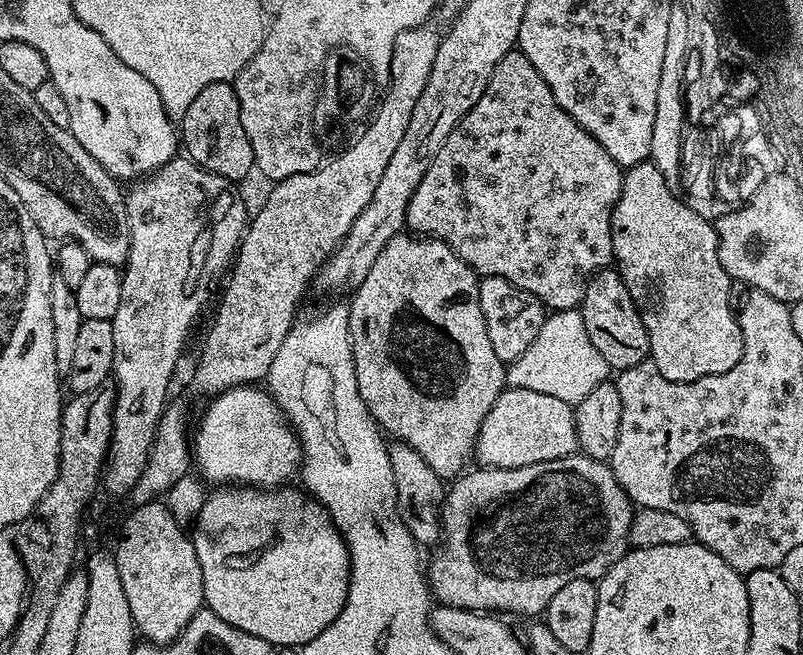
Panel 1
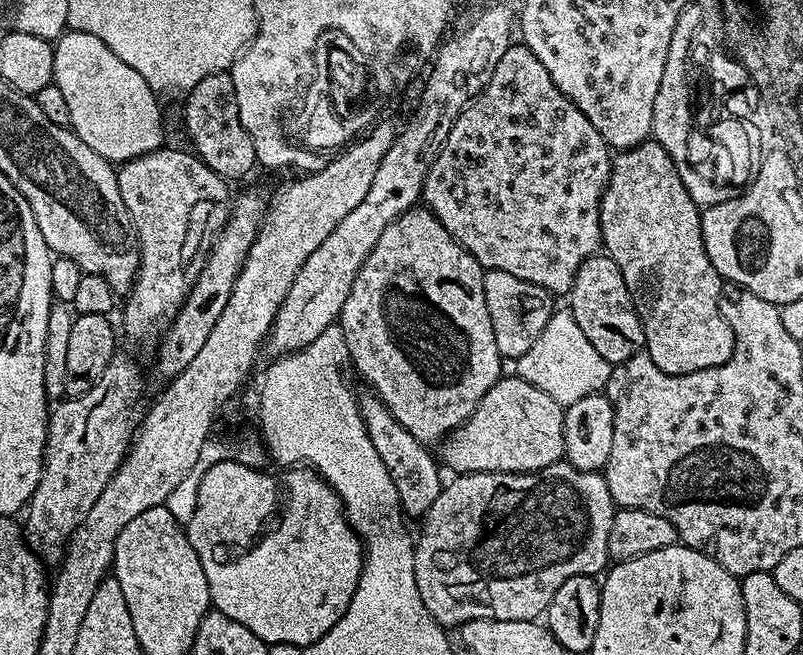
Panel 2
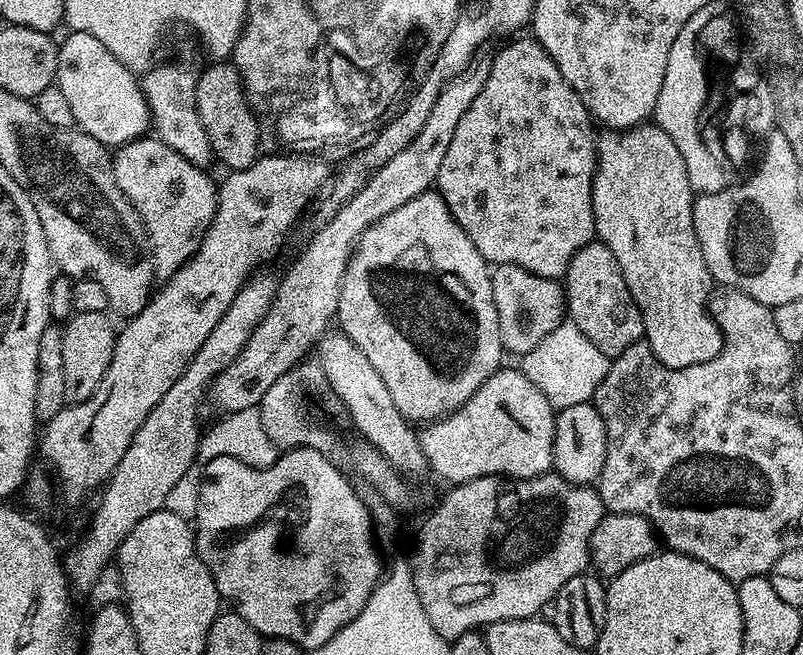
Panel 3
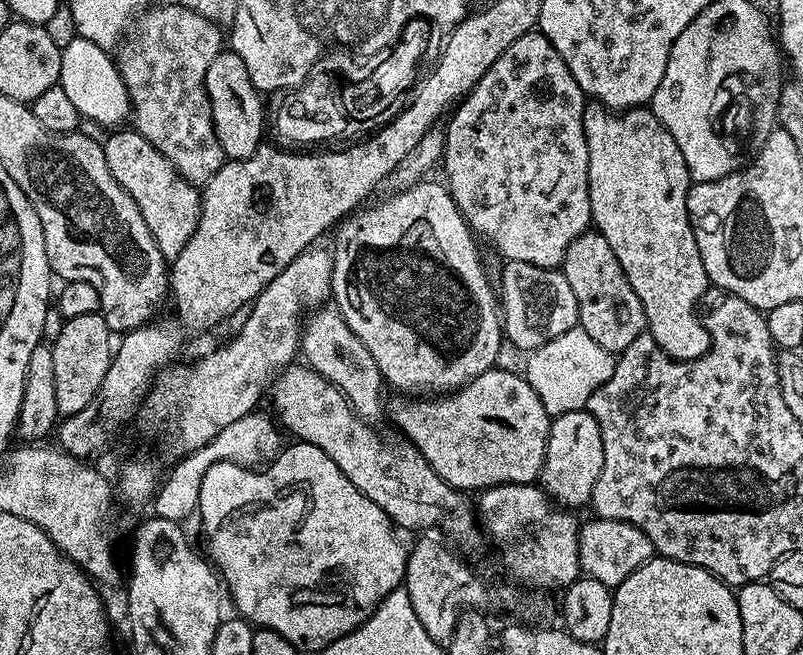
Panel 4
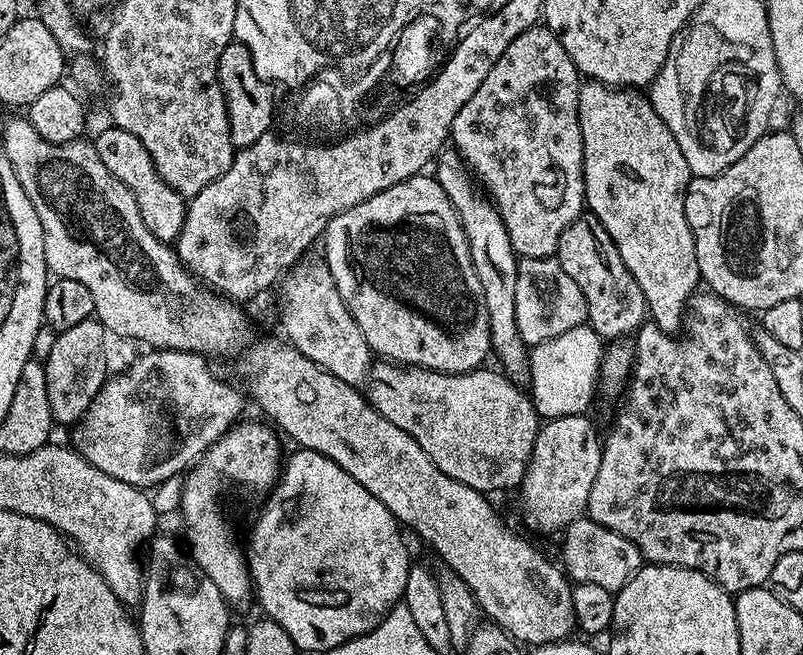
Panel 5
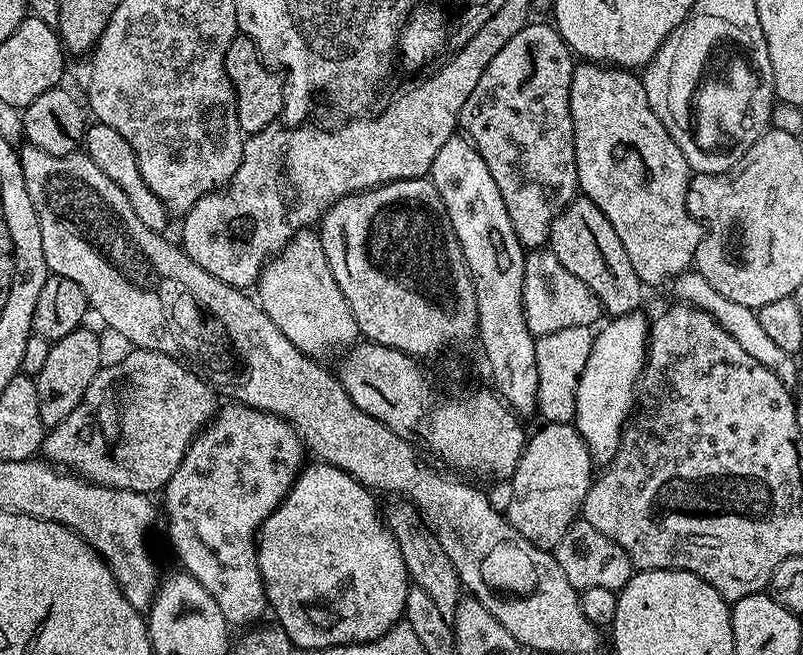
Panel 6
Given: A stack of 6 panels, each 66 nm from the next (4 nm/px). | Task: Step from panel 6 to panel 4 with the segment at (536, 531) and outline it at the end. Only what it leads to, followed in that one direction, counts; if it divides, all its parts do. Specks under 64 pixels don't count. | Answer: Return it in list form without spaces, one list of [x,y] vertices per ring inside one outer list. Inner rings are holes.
[[[587,410],[555,417],[548,425],[546,458],[538,480],[557,505],[577,510],[592,499],[594,482],[602,470],[602,430]]]

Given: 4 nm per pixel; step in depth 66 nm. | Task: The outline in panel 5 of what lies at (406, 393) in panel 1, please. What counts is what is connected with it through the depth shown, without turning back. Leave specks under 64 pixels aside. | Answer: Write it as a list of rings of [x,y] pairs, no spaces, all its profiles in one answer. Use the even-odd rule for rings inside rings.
[[[435,175],[411,176],[408,180],[398,182],[374,194],[374,198],[366,198],[366,202],[358,202],[358,206],[350,206],[350,210],[342,210],[342,214],[328,221],[322,237],[323,244],[322,256],[328,261],[328,269],[334,278],[334,286],[338,286],[338,294],[342,294],[342,302],[346,302],[354,322],[358,322],[358,330],[362,330],[368,347],[377,357],[409,368],[428,368],[431,372],[472,372],[487,361],[484,359],[489,359],[492,343],[490,342],[490,322],[486,318],[486,298],[482,298],[482,282],[478,282],[478,274],[474,274],[474,262],[470,262],[470,246],[460,225],[456,207],[452,205],[450,198],[446,198],[446,190],[442,190]],[[428,251],[432,251],[432,256],[412,256],[415,252]]]

